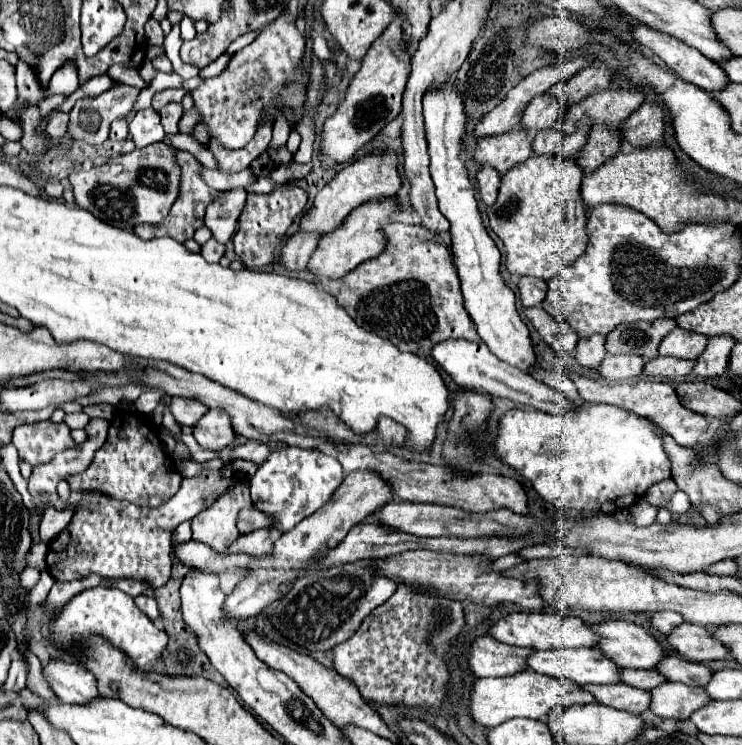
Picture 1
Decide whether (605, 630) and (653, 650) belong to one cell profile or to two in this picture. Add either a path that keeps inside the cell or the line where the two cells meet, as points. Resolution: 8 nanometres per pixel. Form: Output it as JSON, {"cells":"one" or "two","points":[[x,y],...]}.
{"cells":"one","points":[[629,641]]}

